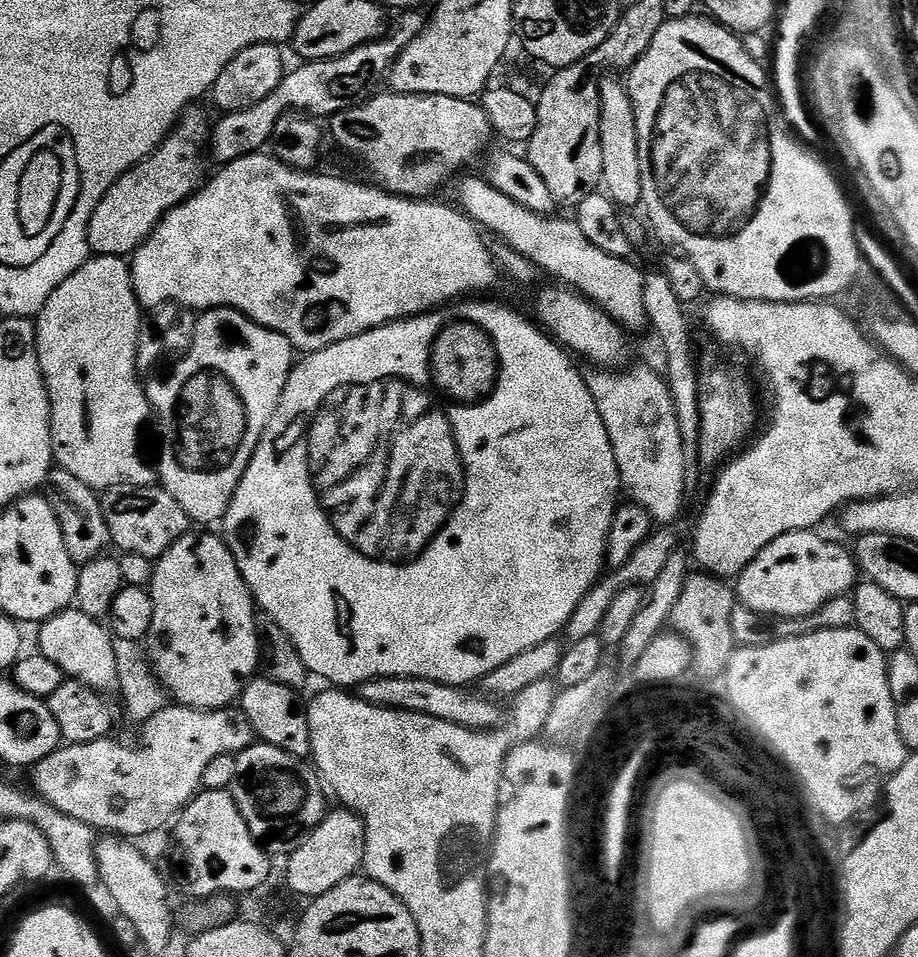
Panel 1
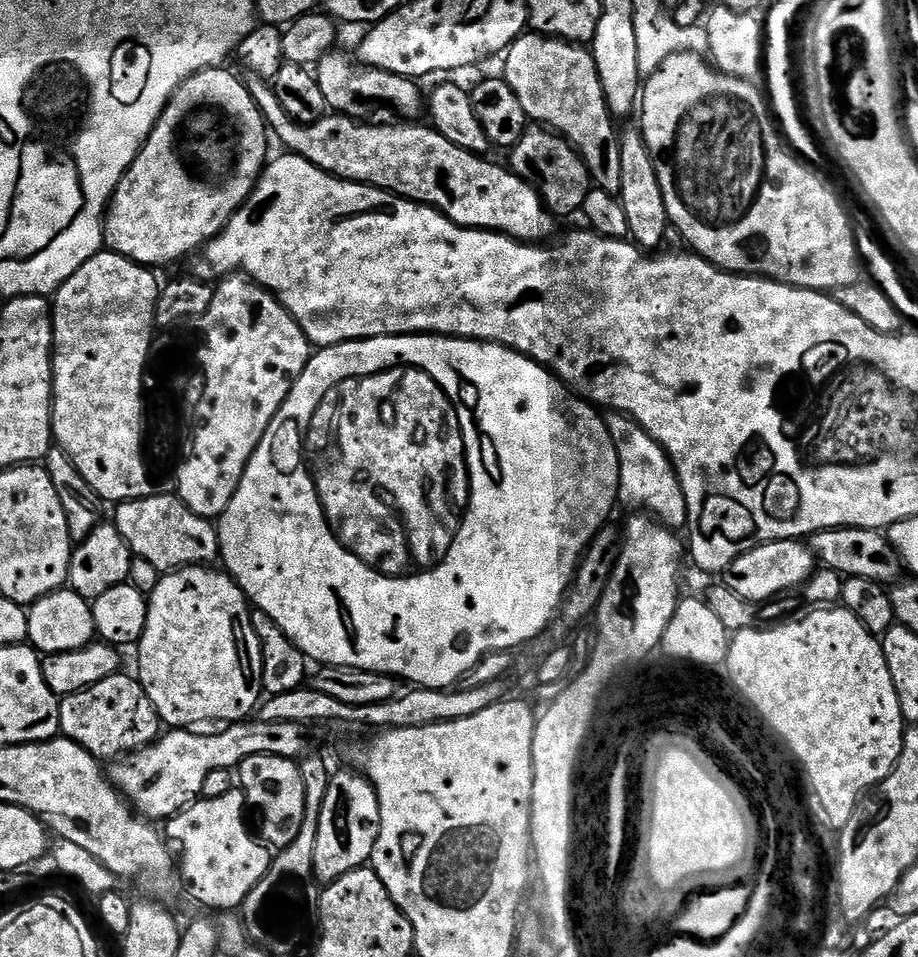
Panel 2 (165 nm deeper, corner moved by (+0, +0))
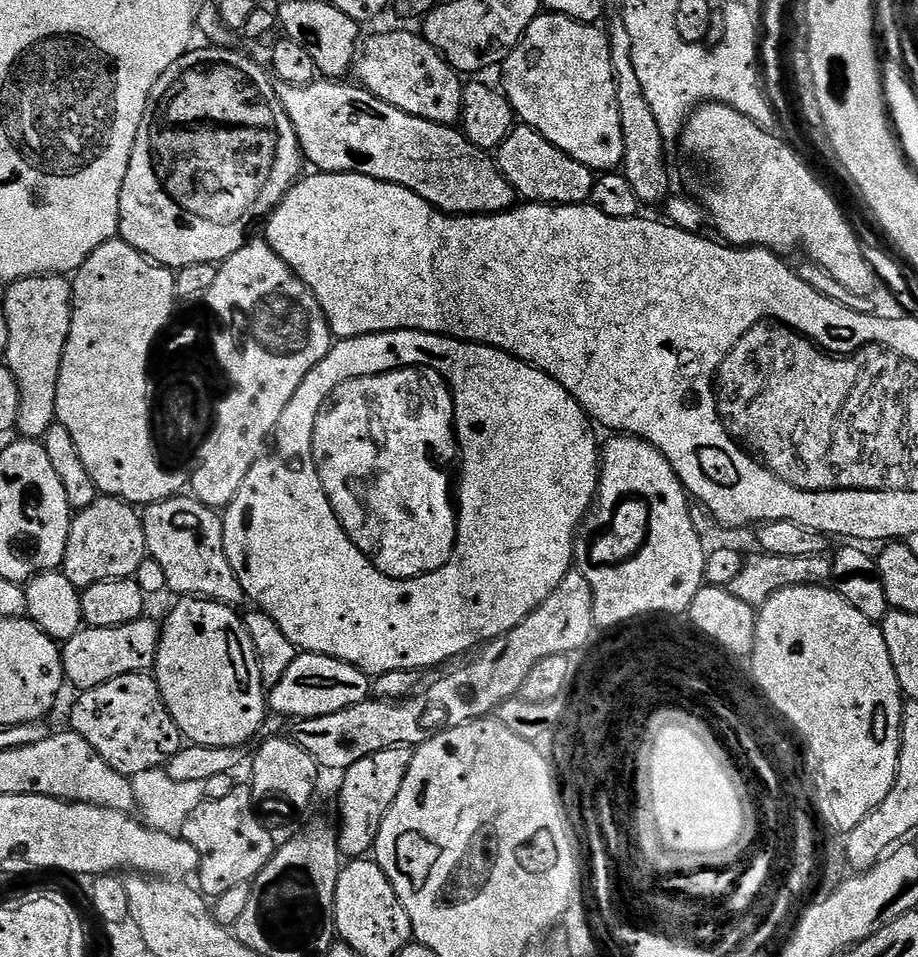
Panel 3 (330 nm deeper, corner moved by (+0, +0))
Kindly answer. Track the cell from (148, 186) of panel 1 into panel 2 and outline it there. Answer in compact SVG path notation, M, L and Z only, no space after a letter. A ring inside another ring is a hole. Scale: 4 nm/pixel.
M227 67L207 68L182 82L178 90L168 99L168 105L162 110L154 130L150 134L148 141L140 148L140 153L134 158L134 162L126 170L126 174L118 182L116 193L112 196L108 206L108 211L104 217L104 248L109 252L116 252L119 256L125 256L128 260L133 260L135 264L145 266L157 266L156 264L172 264L175 260L180 260L183 256L199 253L205 244L215 238L219 232L224 231L224 227L230 222L232 215L248 201L248 195L256 189L256 184L260 181L260 174L264 170L264 165L269 159L268 140L270 132L264 122L264 115L260 113L260 107L254 102L250 94L247 83L243 79L239 80L232 72L227 72Z

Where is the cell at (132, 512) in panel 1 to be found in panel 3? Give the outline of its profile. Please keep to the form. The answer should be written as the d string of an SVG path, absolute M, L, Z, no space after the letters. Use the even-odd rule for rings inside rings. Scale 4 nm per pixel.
M188 494L172 496L168 500L159 500L157 504L149 504L143 509L142 519L148 556L158 566L162 566L168 583L167 591L177 592L180 598L211 598L220 604L240 606L246 597L224 549L224 522L221 513L215 508L208 508L201 500Z

